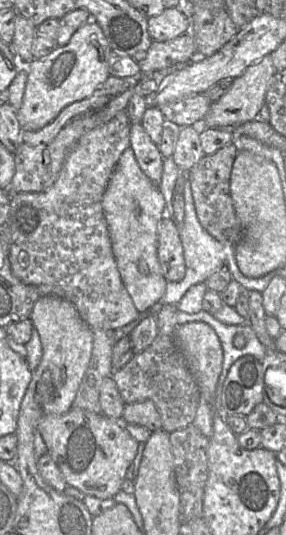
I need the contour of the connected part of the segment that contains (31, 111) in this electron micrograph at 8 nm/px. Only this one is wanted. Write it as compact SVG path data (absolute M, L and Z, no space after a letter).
M91 19L77 29L66 45L56 46L48 55L29 62L25 66L27 82L23 101L17 111L23 130L39 130L66 106L91 96L110 76L110 51L100 26Z

